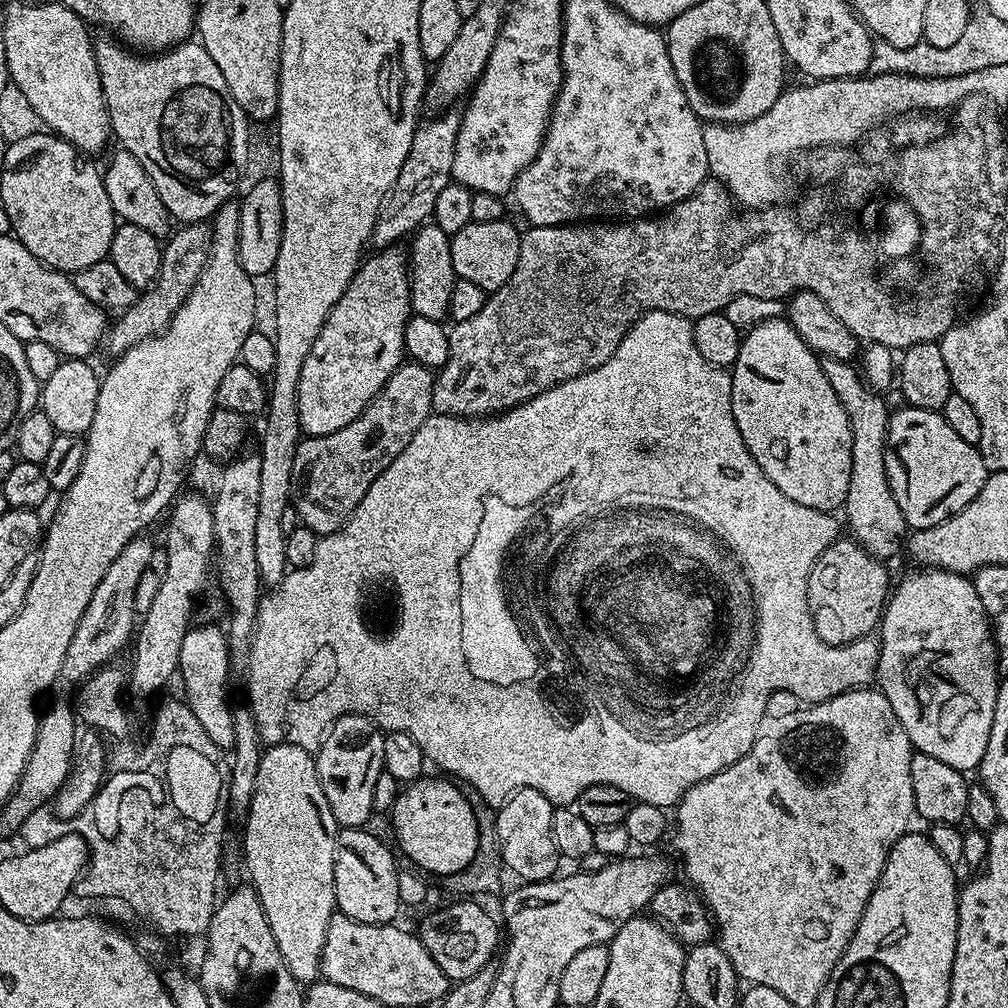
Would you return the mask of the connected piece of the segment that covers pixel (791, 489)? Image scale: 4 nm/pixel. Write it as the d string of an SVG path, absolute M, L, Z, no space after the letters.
M788 319L764 320L761 324L754 325L749 332L747 329L740 341L738 358L730 369L730 375L732 377L732 413L734 422L738 422L738 434L742 434L742 442L750 450L750 454L754 454L758 466L762 466L766 478L770 478L770 482L774 482L774 486L778 486L778 490L782 490L782 494L786 494L786 498L794 498L794 502L802 502L802 506L810 506L810 510L835 513L836 508L843 509L847 490L850 489L851 424L847 420L846 410L839 404L834 390L831 389L826 374L822 374L822 367L819 365L816 353L808 349L806 342L802 342L802 338L798 338L798 334L790 326Z

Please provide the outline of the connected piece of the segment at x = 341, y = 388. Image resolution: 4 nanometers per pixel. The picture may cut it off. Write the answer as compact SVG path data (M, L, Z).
M393 246L377 251L372 254L376 256L369 255L361 263L350 282L350 286L346 286L342 298L338 298L334 310L330 310L318 338L314 338L314 346L310 346L310 354L306 358L306 362L302 362L302 378L298 378L298 418L300 419L300 431L304 436L334 434L334 430L342 430L342 426L354 422L354 418L358 418L358 414L362 414L366 405L384 389L388 380L399 373L401 364L405 363L404 335L406 334L408 320L414 313L412 311L412 299L410 298L410 282L408 281L408 257L403 251L399 252L398 249L399 247Z

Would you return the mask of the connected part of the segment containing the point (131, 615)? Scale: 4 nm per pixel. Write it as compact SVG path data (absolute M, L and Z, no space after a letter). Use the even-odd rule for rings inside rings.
M147 535L135 536L129 544L122 546L122 554L110 562L110 570L98 582L98 590L94 590L94 598L90 598L90 606L86 606L86 614L74 632L74 642L70 642L70 650L66 650L66 662L62 662L60 680L88 680L94 672L109 663L115 652L129 647L138 624L136 610L136 591L142 574L146 574L146 566L150 566L152 555L158 551L157 545L147 540Z

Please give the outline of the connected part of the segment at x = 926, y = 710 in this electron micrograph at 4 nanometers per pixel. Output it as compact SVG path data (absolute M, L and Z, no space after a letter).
M941 568L916 570L913 576L908 576L900 585L895 585L884 606L884 614L878 629L878 643L880 645L880 661L876 667L878 690L890 702L898 722L902 722L902 730L910 738L913 749L922 754L930 754L930 758L938 758L938 762L946 762L946 766L954 766L965 774L975 773L979 769L982 758L986 754L986 742L990 742L990 730L994 726L994 706L998 698L1001 677L998 675L998 653L996 638L992 635L992 625L982 606L982 598L978 598L975 583L967 575L959 572L943 572Z

